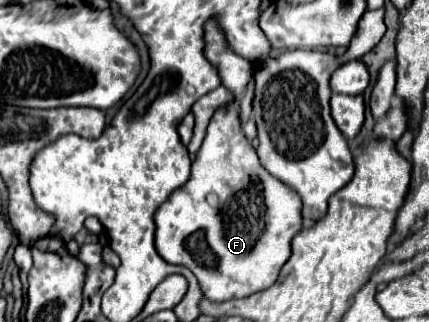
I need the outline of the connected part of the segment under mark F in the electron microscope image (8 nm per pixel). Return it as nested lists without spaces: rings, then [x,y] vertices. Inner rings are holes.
[[[214,17],[204,25],[204,57],[212,63],[212,67],[216,67],[222,85],[230,89],[234,99],[222,105],[212,117],[204,143],[196,155],[196,161],[192,163],[192,175],[188,183],[182,189],[174,191],[174,195],[156,211],[156,249],[164,261],[188,267],[198,277],[206,299],[222,303],[238,297],[248,297],[274,285],[282,265],[290,257],[290,243],[302,229],[302,203],[288,185],[262,169],[256,149],[250,145],[248,137],[242,131],[240,95],[254,75],[254,65],[230,49],[222,27],[218,21],[214,21]],[[250,185],[256,185],[256,193],[246,193]]]

